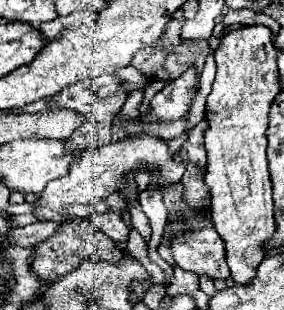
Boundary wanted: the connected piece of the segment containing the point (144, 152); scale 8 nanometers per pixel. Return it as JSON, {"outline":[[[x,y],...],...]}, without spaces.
{"outline":[[[132,135],[128,141],[118,141],[118,143],[110,143],[104,145],[100,149],[92,149],[92,151],[84,151],[84,157],[78,157],[72,167],[68,177],[60,177],[54,179],[46,185],[46,189],[40,193],[40,199],[36,201],[38,209],[34,211],[34,215],[40,221],[64,221],[64,217],[88,217],[94,213],[104,213],[108,211],[104,199],[114,193],[120,191],[124,187],[124,173],[130,173],[132,169],[138,167],[138,163],[146,163],[152,169],[160,169],[162,185],[170,185],[170,183],[178,183],[186,171],[186,155],[182,153],[180,163],[172,161],[172,157],[168,155],[168,147],[166,141],[150,137],[150,135]]]}

